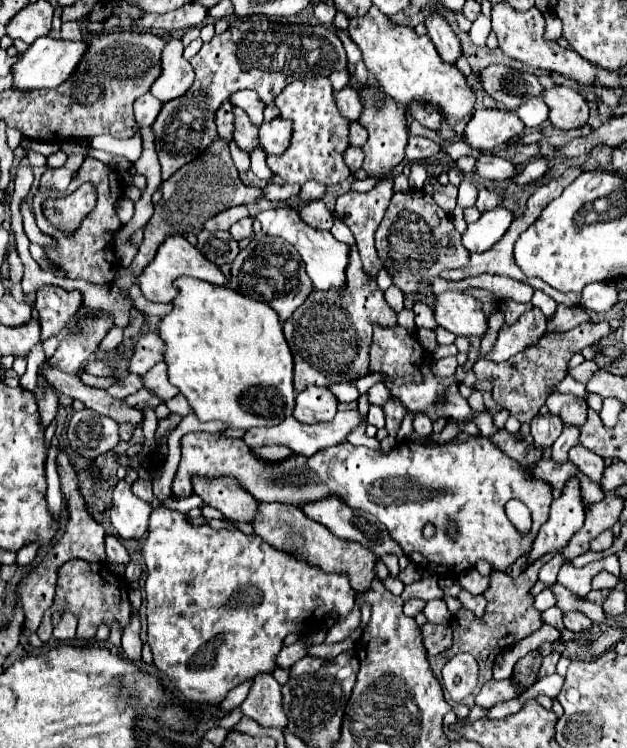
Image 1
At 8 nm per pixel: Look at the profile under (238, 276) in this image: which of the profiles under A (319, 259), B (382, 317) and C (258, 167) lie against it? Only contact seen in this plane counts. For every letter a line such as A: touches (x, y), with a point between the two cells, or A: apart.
A: touches (298, 252)
B: touches (298, 307)
C: apart

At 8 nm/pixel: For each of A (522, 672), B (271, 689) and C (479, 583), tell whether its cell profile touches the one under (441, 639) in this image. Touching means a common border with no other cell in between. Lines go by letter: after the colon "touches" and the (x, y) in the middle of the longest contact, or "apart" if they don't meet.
A: apart
B: apart
C: apart

